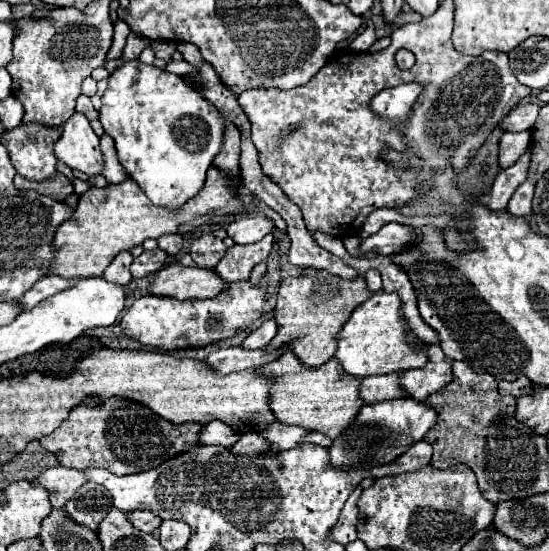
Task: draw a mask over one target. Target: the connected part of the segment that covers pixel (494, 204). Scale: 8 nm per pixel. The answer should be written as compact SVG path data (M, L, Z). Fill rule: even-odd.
M529 149L527 153L521 155L521 159L515 165L501 169L499 175L495 177L495 183L493 183L489 195L485 195L481 201L491 209L503 209L507 205L507 201L511 199L513 191L517 189L517 185L527 179L530 161L531 151Z

